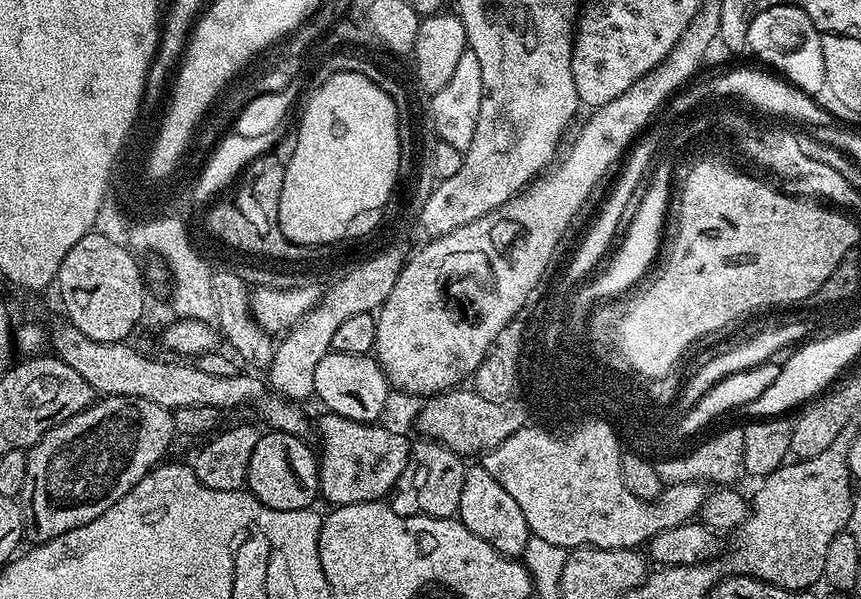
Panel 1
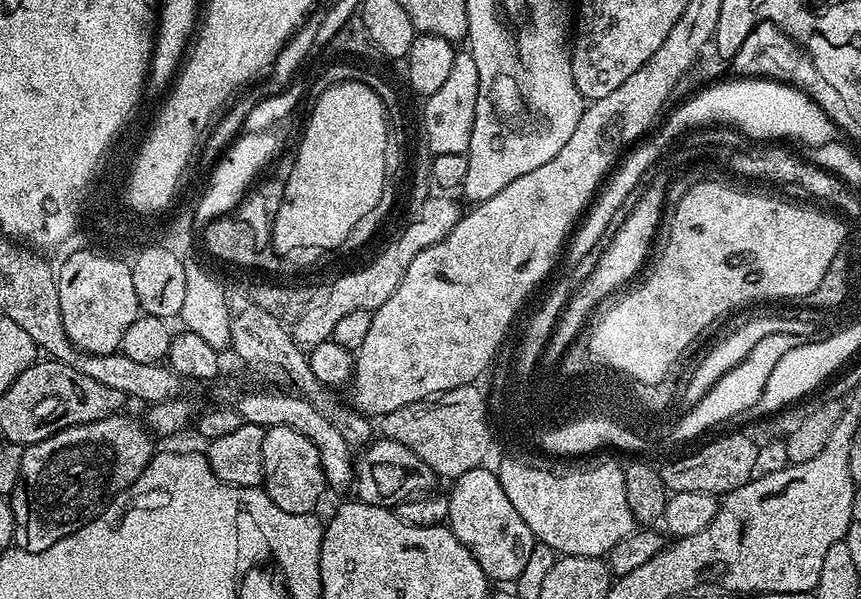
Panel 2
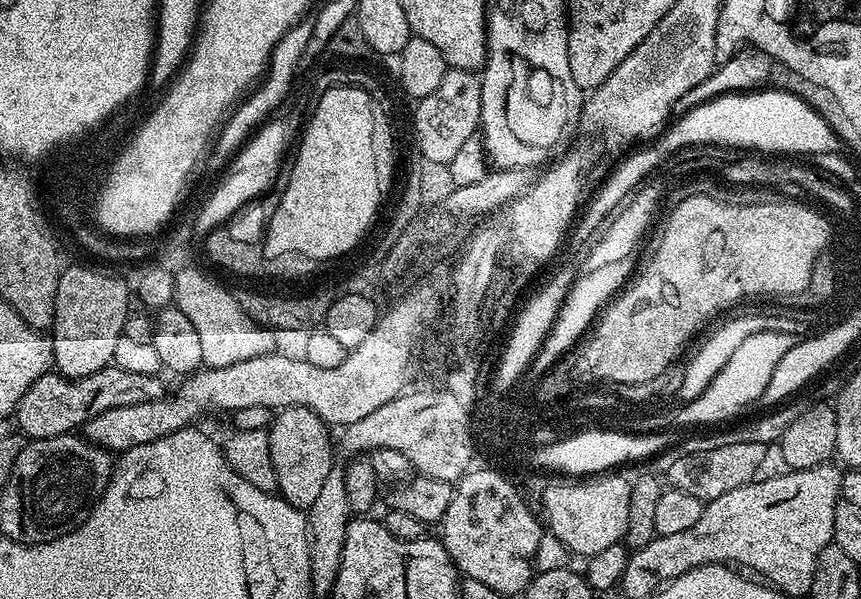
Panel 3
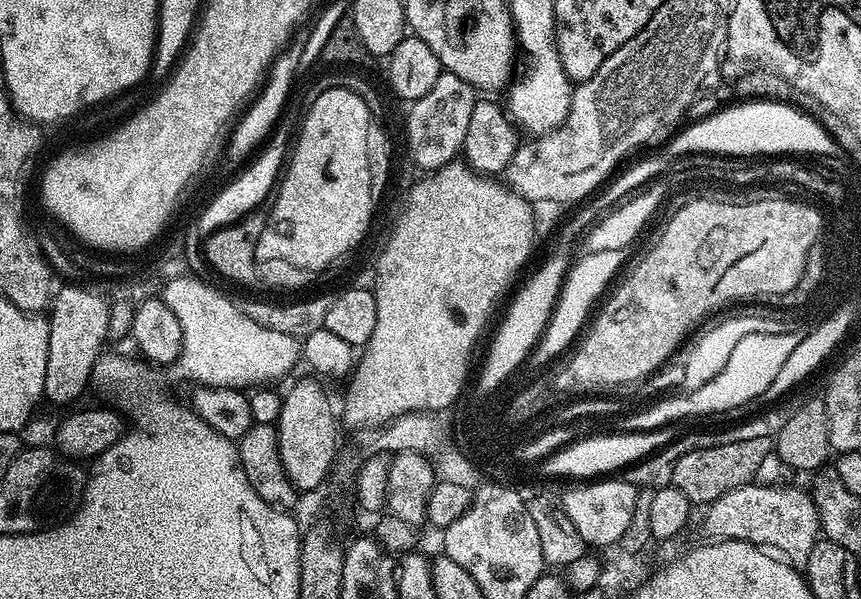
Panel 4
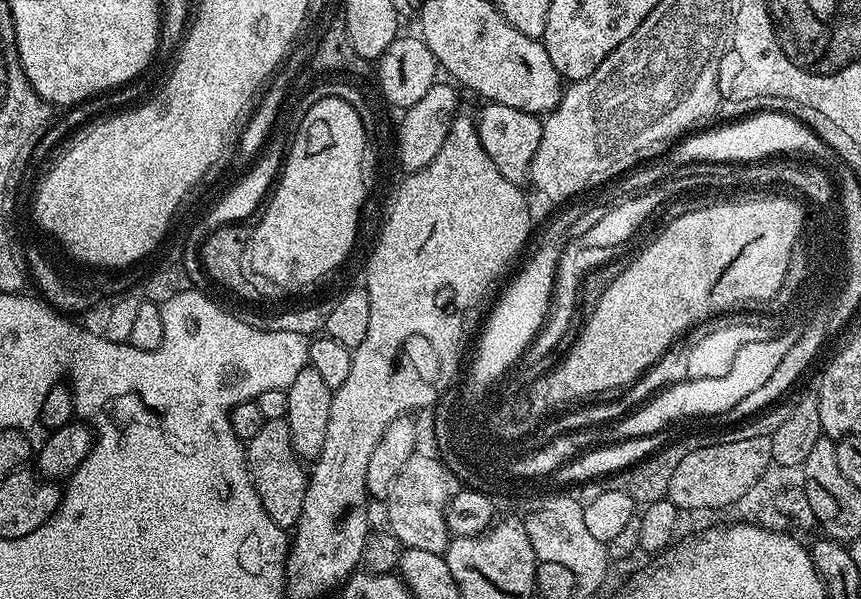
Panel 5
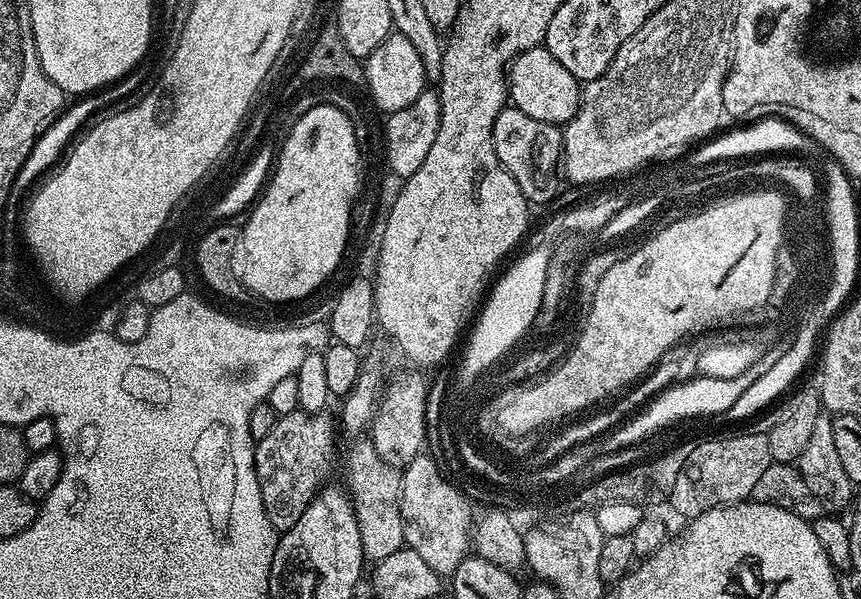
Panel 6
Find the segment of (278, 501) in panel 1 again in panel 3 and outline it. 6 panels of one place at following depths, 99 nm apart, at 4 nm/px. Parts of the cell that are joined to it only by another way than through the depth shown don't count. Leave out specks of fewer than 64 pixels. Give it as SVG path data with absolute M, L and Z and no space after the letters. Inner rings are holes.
M302 406L282 408L273 415L267 433L270 462L276 475L275 491L290 506L301 510L311 508L318 494L322 494L326 478L334 471L332 442L328 438L328 432L329 425L324 423L318 413L309 408Z

